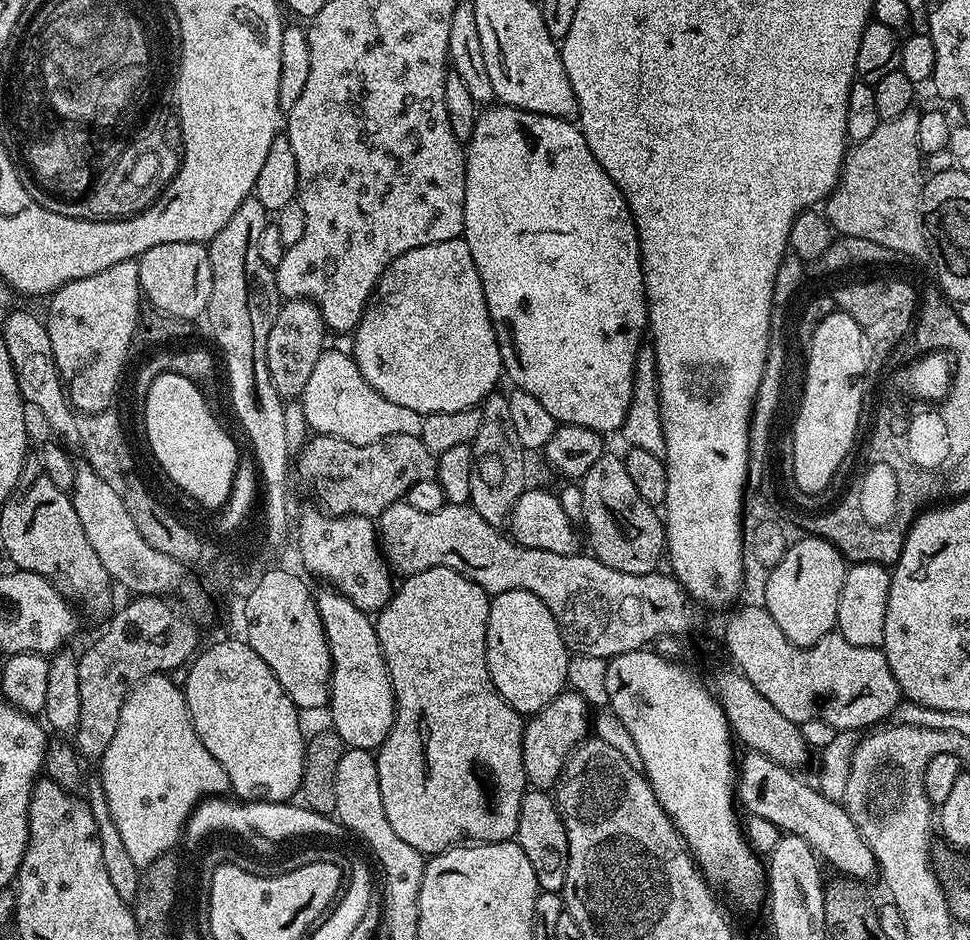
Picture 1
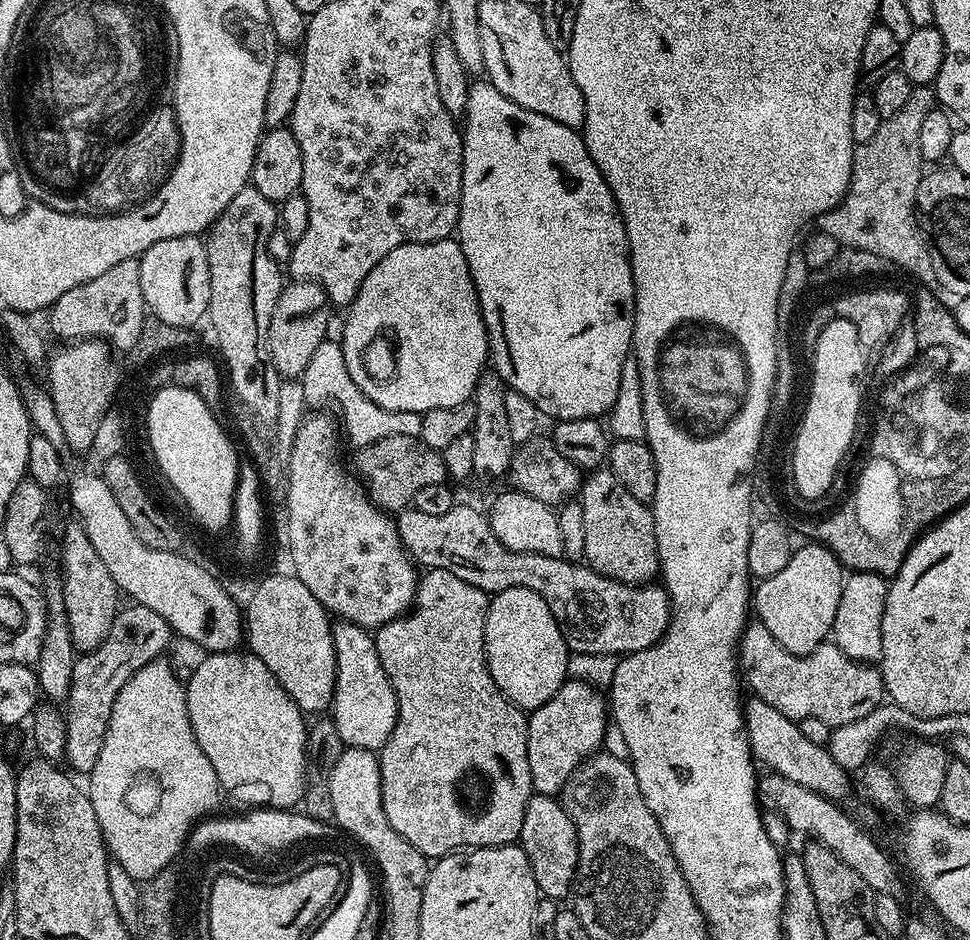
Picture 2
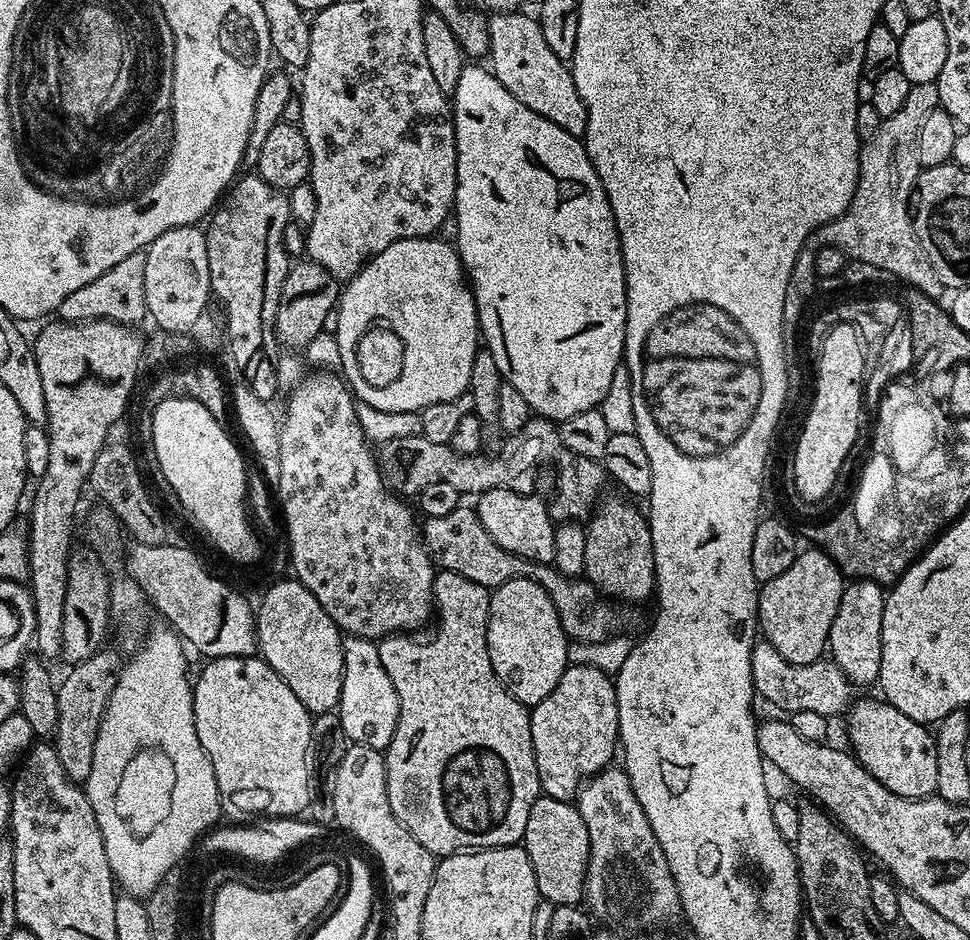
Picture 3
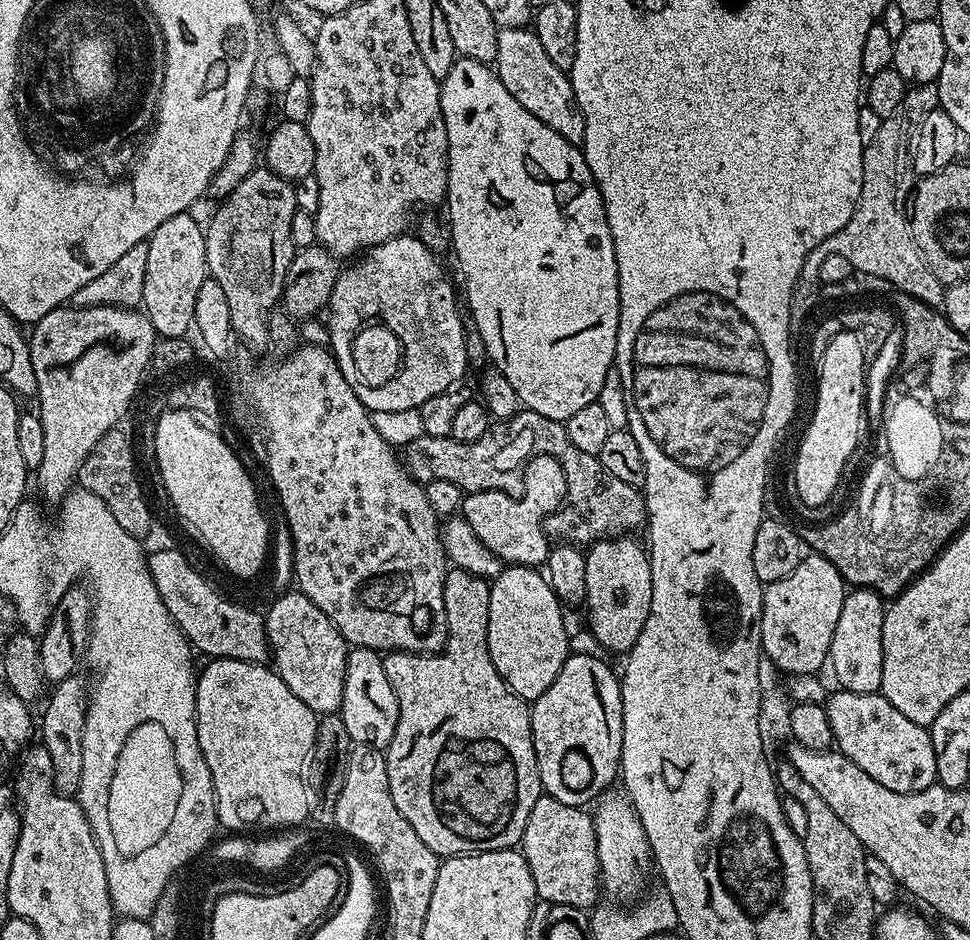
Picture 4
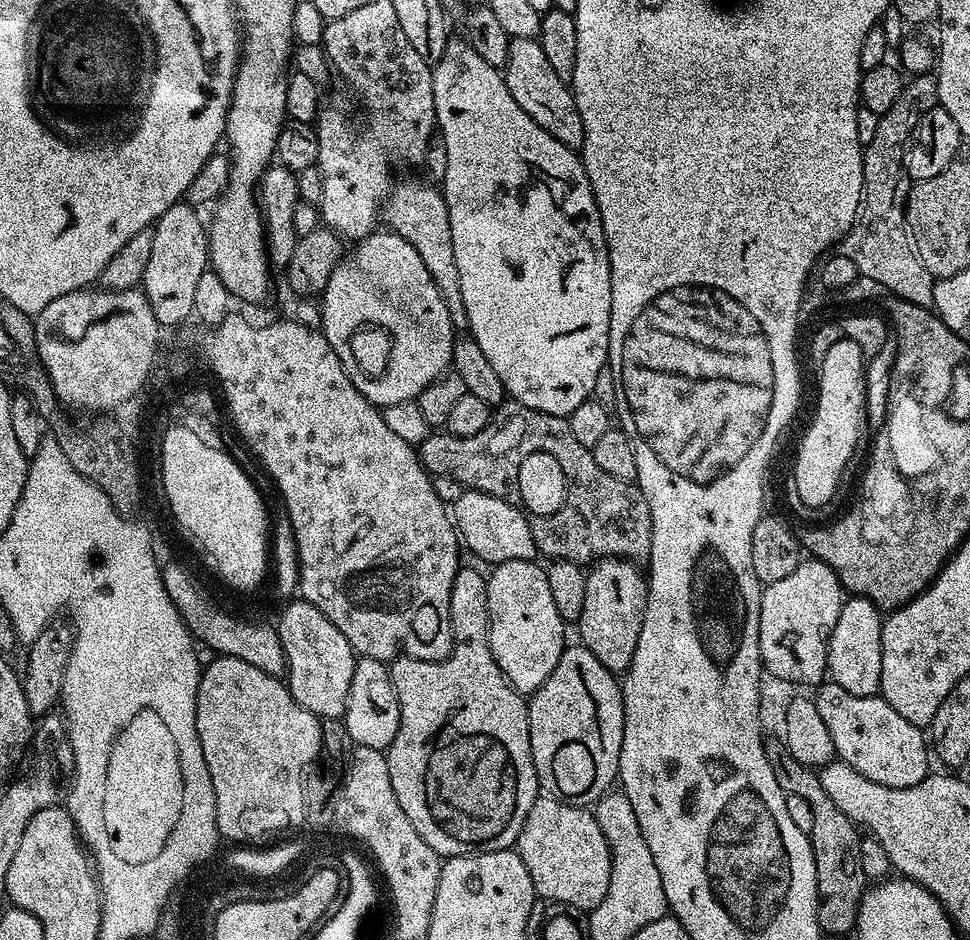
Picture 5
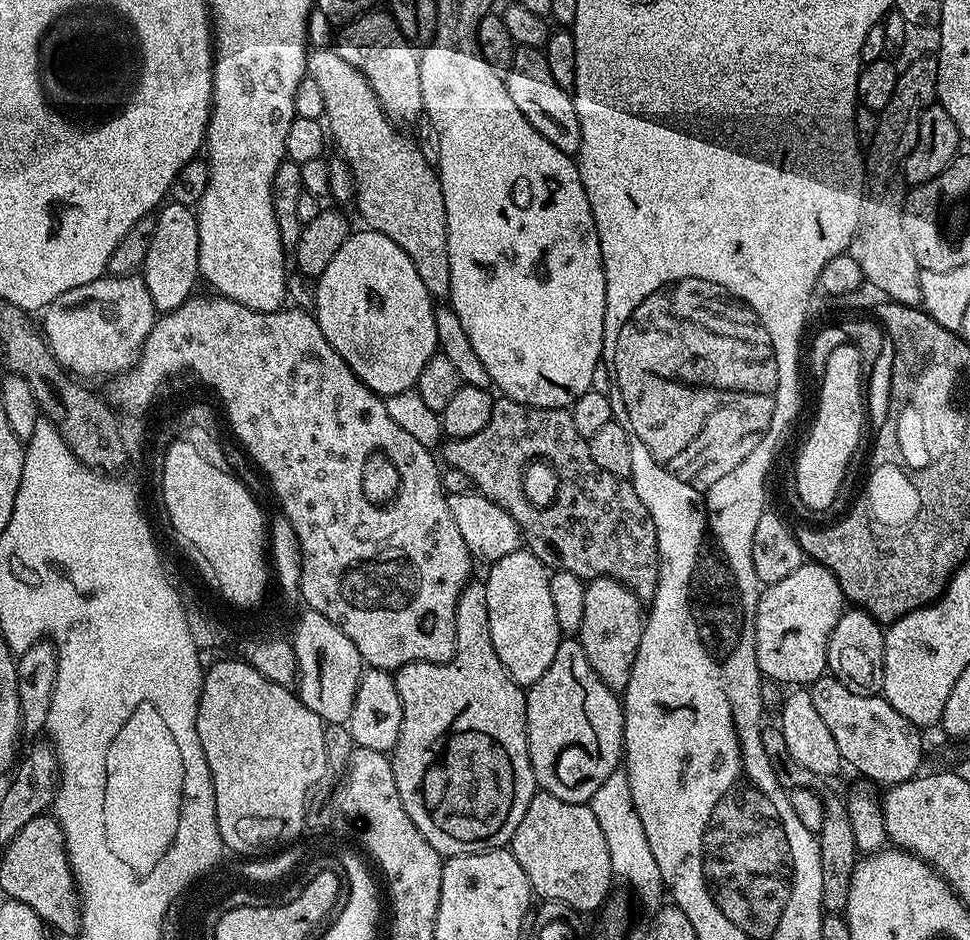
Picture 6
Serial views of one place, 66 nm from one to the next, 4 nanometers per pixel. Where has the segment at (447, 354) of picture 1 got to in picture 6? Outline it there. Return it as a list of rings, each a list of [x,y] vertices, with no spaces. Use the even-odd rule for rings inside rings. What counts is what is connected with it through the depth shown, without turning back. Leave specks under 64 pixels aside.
[[[388,238],[384,240],[384,248],[392,252],[392,264],[388,264],[388,272],[380,272],[384,280],[368,280],[368,296],[380,292],[384,304],[380,304],[380,300],[376,300],[376,304],[360,304],[360,300],[364,300],[364,280],[360,280],[356,268],[352,268],[352,280],[344,280],[348,260],[356,260],[356,256],[344,256],[344,264],[340,264],[340,260],[332,264],[336,280],[324,280],[324,284],[315,281],[314,315],[322,334],[326,334],[326,342],[338,350],[356,377],[371,392],[387,398],[415,389],[418,374],[422,374],[426,362],[437,355],[440,339],[435,325],[434,298],[426,286],[422,286],[414,262],[406,258],[401,248],[392,248]]]

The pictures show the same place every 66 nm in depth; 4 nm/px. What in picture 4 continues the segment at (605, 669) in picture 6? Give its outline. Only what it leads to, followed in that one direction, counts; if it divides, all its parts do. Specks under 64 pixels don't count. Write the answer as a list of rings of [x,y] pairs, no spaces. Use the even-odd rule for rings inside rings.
[[[625,534],[607,540],[597,540],[584,552],[586,562],[585,601],[588,606],[588,624],[592,627],[592,636],[608,652],[626,654],[638,642],[642,626],[650,614],[652,597],[652,562],[650,552],[643,543],[640,544],[631,535]]]

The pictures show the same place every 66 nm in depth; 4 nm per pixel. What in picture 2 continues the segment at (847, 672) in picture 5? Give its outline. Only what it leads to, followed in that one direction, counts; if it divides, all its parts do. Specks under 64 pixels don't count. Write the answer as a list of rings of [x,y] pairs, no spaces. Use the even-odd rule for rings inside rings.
[[[852,572],[845,575],[842,598],[838,598],[838,614],[834,614],[831,643],[860,664],[875,665],[882,654],[882,614],[886,610],[889,581],[877,572]]]

